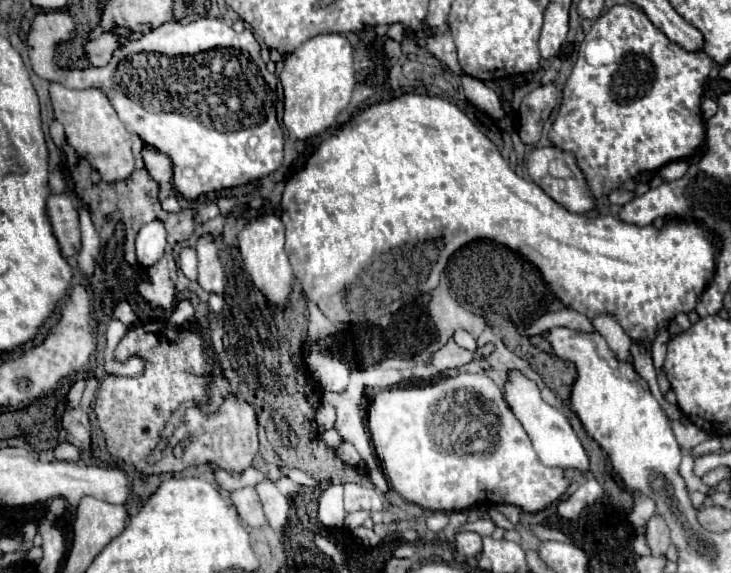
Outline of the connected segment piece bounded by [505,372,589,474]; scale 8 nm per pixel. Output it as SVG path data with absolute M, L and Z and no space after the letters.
M511 372L507 386L505 386L505 400L511 408L511 412L517 416L517 420L523 424L525 432L529 434L529 438L533 442L533 448L535 448L539 460L545 466L575 470L575 472L583 472L583 474L589 472L589 458L587 458L577 434L573 432L565 412L543 402L535 382L527 380L521 372Z

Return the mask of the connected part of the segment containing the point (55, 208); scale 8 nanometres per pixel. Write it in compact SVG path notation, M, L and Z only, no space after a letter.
M51 194L47 200L47 214L63 256L75 256L81 250L81 232L79 214L73 198L67 194Z

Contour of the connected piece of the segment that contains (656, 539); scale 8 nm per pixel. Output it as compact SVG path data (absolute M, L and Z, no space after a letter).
M653 516L647 522L645 540L647 540L647 546L651 548L653 556L665 556L665 550L669 548L671 540L669 540L669 528L665 526L665 522L661 518Z

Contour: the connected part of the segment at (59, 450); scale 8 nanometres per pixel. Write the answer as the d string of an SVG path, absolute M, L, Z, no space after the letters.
M61 440L61 442L59 442L59 446L53 450L53 454L55 454L55 458L57 458L57 460L79 462L79 450L77 450L73 444L69 444L67 440Z

